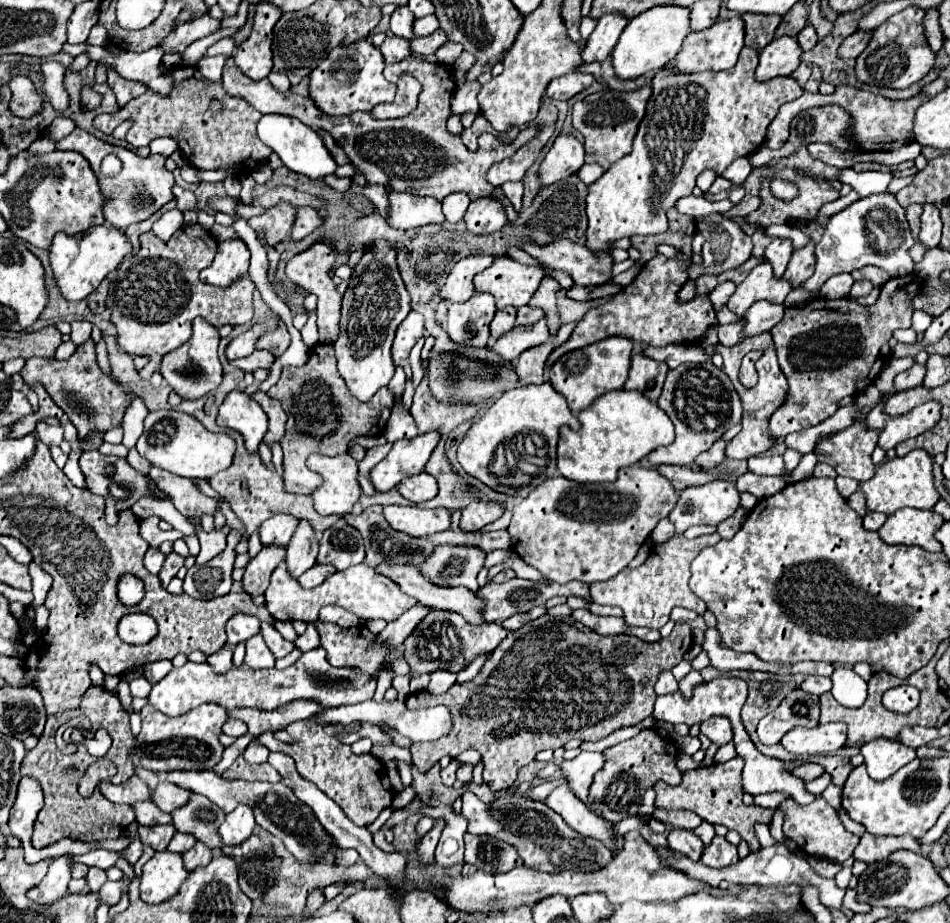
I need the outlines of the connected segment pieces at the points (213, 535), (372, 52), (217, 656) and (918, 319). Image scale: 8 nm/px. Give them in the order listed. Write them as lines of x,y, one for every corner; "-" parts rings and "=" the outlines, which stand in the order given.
201,524
196,525
198,530
198,539
200,543
200,552
196,556
198,564
206,564
208,560
212,560
218,552
222,552
226,548
226,534
228,528
224,530
214,530
214,532
204,532
=
358,40
350,46
340,46
330,52
330,56
316,68
310,76
310,98
316,106
330,116
348,114
354,110
370,112
380,102
392,102
396,96
396,84
388,82
382,74
384,56
382,52
368,40
=
226,644
224,648
220,648
212,656
208,656
208,664
212,664
214,672
226,672
228,668
232,668
232,654
234,654
234,648
230,644
=
914,310
914,316
912,316
912,328
922,334
926,332
926,328
932,324
932,316
926,314
924,310

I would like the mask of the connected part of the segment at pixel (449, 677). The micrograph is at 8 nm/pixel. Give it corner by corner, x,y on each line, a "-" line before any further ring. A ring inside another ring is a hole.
434,672
434,674
430,674
428,692
430,692
430,694
442,694
442,692
446,692
454,682
456,682
456,674
452,674
452,672

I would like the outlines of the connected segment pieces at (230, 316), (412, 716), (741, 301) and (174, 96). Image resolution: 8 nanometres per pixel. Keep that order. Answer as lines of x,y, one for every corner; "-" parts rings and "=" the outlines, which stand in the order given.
184,224
168,242
146,232
140,236
140,242
140,252
130,254
120,262
116,280
106,298
106,306
112,308
112,322
118,330
118,346
124,352
164,356
190,340
192,320
196,316
202,316
216,328
224,324
248,324
252,320
252,292
256,286
248,274
240,276
226,288
204,284
198,278
200,270
212,264
218,246
202,226
=
366,700
360,704
352,704
352,706
340,706
340,708
328,708
322,710
318,716
318,722
338,722
338,724
348,724
348,722
372,722
379,726
387,724
395,729
402,736
410,738
412,742
430,742
430,740
438,740
442,736
446,736
452,730
452,712
448,706
434,706
434,708
418,708
418,710
410,710
404,702
400,700
374,702
374,700
=
762,262
756,268
752,268
748,278
730,296
728,308
736,316
744,316
746,310
758,300
768,300
768,302
774,302
774,304
782,304
790,290
792,290
792,284
784,278
776,278
774,272
772,272
770,262
=
174,66
170,74
174,80
170,94
160,96
152,88
148,88
142,96
130,100
118,114
96,116
94,128
102,130
104,134
112,134
120,122
124,122
126,118
134,118
136,124
126,134
126,142
134,148
148,146
156,136
168,136
178,142
178,148
182,150
182,154
186,154
186,160
192,166
206,170
230,168
230,174
234,178
248,176
256,166
268,160
272,150
256,136
256,124
262,118
260,112
256,112
246,100
224,96
222,100
226,110
212,116
208,104
214,96
214,86
222,84
208,82
194,66

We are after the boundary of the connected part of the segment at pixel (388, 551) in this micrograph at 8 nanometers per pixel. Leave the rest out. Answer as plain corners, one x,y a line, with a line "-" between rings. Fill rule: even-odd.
370,506
366,508
362,514
358,516
352,516
348,514
346,516
348,524
356,526
356,530
360,530
360,534
364,536
364,544
366,544
366,558
364,562
372,564
372,568
378,568
380,564
410,564
410,566
422,566
424,560
428,556
432,556
434,552
434,544
424,536
424,538
414,538
414,536
408,536
404,532
398,532
394,530
384,514
382,514
382,506

